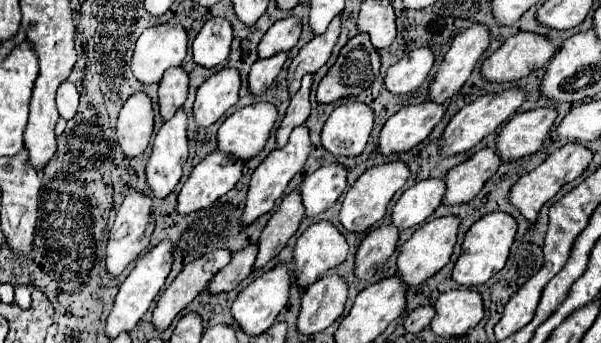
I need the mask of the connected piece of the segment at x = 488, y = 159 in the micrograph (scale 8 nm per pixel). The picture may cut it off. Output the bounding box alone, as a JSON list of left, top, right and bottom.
[443,148,501,206]

